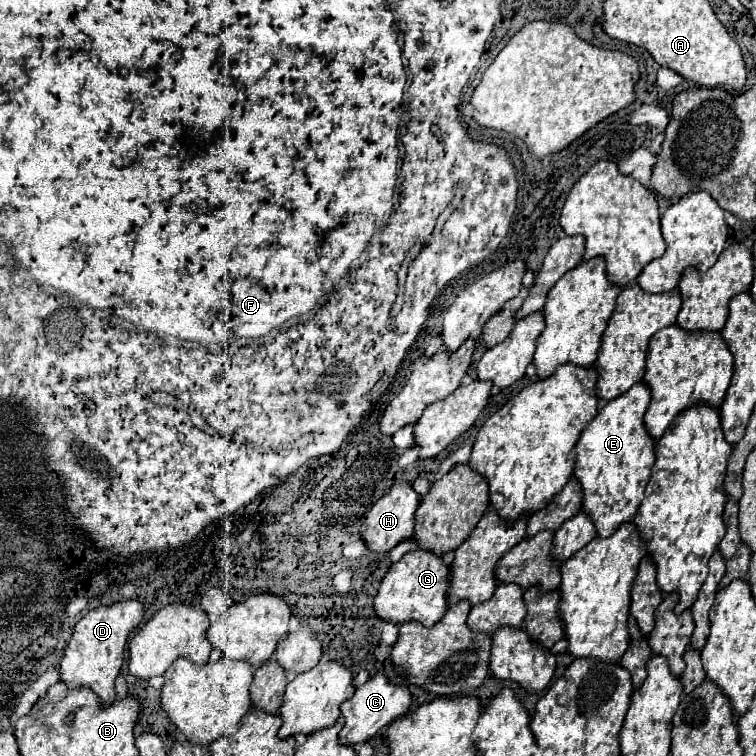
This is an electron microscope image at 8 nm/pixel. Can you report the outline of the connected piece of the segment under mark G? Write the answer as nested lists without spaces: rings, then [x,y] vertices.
[[[414,550],[404,554],[402,560],[394,562],[388,570],[388,574],[382,580],[382,586],[374,598],[374,610],[378,618],[388,622],[408,622],[418,620],[424,626],[434,626],[442,614],[448,610],[448,586],[452,570],[444,562],[442,556],[430,552],[430,550]]]

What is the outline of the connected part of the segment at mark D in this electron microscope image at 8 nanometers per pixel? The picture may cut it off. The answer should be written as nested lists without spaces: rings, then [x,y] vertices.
[[[138,600],[116,602],[112,606],[98,606],[96,610],[86,612],[86,616],[78,620],[72,640],[66,646],[64,658],[60,662],[60,678],[72,688],[86,684],[100,696],[102,704],[110,704],[116,698],[114,680],[124,662],[124,646],[128,642],[130,632],[142,622],[142,618],[144,606]]]

